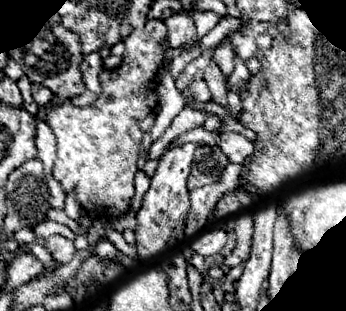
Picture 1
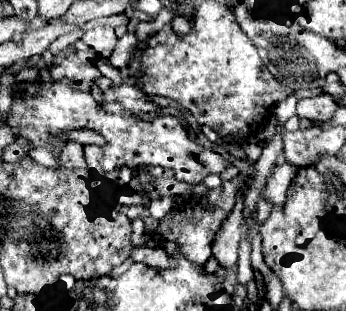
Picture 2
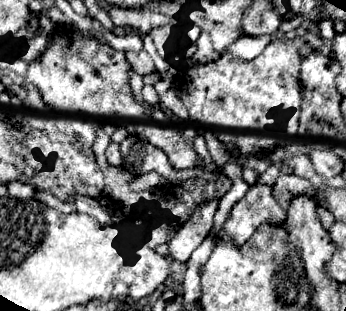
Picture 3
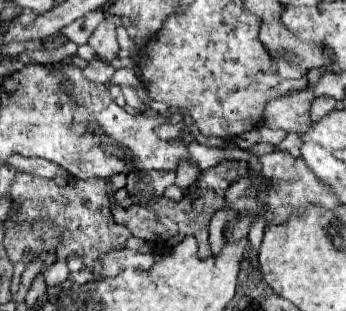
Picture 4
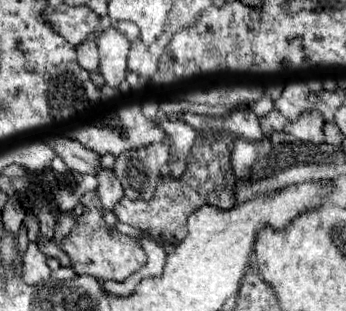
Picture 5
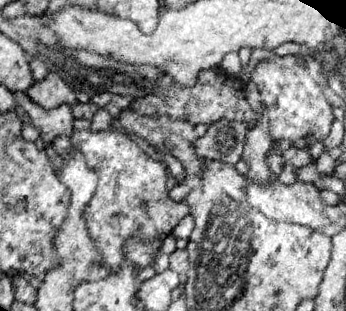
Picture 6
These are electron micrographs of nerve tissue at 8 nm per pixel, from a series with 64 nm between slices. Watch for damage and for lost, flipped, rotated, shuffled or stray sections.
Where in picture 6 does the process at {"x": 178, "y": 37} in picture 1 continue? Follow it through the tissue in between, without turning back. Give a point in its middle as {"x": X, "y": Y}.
{"x": 178, "y": 260}

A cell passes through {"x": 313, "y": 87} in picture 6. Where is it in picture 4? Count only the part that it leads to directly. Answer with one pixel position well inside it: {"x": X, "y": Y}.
{"x": 115, "y": 263}

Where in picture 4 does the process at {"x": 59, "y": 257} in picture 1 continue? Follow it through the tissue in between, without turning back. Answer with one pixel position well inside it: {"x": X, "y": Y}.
{"x": 322, "y": 106}

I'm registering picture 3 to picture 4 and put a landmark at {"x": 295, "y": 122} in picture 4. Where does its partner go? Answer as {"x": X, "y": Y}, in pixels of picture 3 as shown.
{"x": 297, "y": 166}

